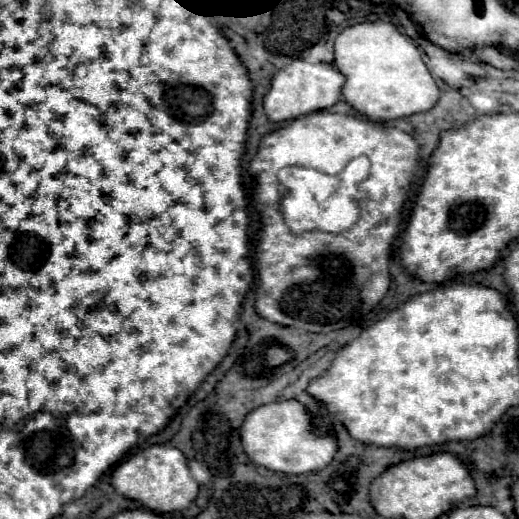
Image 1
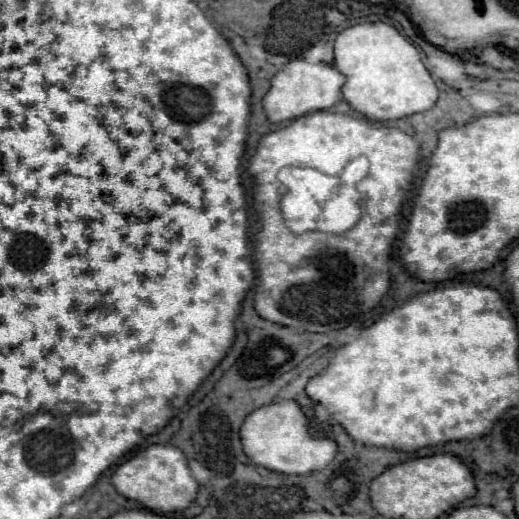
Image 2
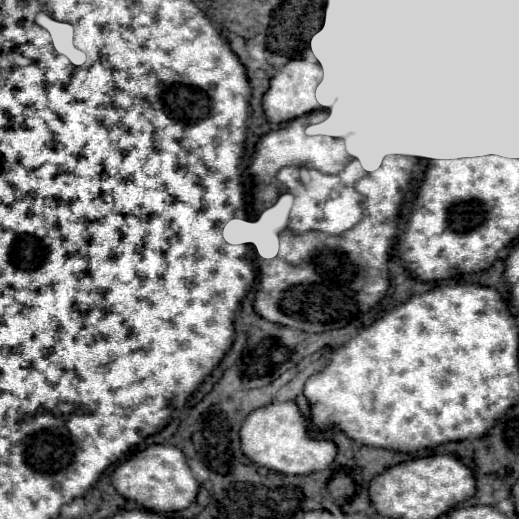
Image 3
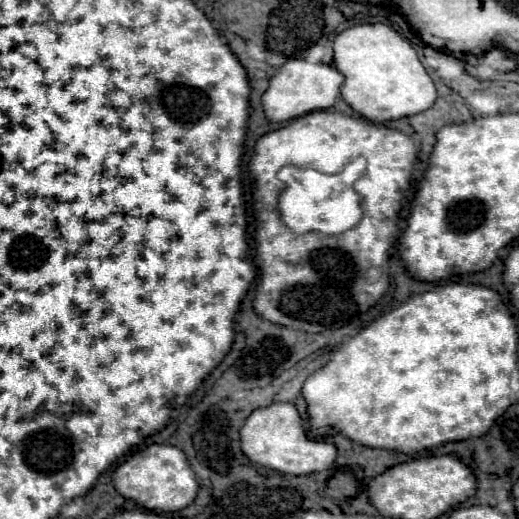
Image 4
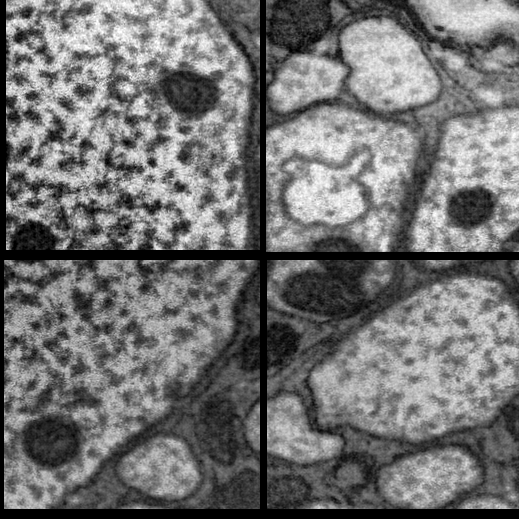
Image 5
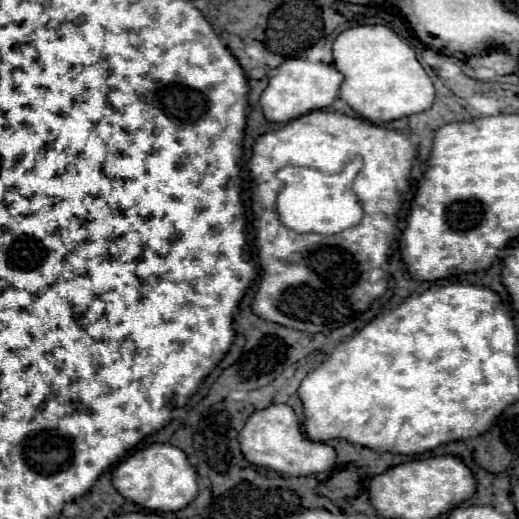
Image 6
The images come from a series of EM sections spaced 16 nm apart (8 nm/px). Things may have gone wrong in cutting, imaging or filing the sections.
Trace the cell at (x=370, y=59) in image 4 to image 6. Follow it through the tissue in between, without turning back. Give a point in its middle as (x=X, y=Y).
(x=384, y=80)

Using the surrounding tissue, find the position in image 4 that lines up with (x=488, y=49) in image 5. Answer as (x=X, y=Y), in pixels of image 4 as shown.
(x=482, y=57)

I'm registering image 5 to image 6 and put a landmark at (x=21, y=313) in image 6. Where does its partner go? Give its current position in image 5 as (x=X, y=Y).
(x=25, y=303)

